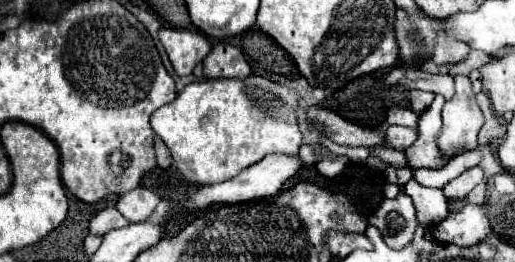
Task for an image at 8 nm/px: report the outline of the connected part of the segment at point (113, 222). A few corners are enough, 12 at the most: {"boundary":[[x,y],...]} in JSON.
{"boundary":[[116,207],[100,211],[90,221],[90,233],[126,227],[130,221]]}

